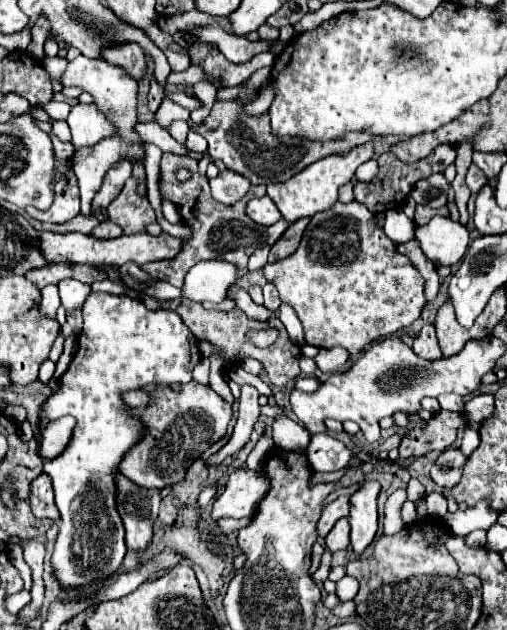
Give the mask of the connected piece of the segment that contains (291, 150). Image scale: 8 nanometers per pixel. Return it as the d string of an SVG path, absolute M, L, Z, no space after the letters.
M229 99L229 101L215 101L211 107L211 113L203 119L201 125L193 125L191 129L199 135L203 135L209 143L207 153L211 159L221 159L227 169L243 175L249 179L251 185L269 185L287 181L289 177L303 171L307 165L337 153L347 153L357 145L363 145L367 141L373 141L371 135L347 135L347 139L337 141L311 141L311 139L277 139L271 133L271 121L267 119L267 113L261 113L257 117L247 115L243 111L247 101L243 99Z

